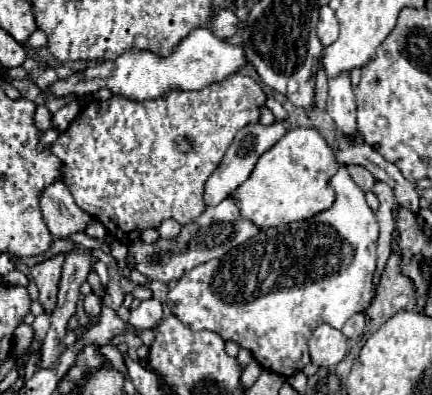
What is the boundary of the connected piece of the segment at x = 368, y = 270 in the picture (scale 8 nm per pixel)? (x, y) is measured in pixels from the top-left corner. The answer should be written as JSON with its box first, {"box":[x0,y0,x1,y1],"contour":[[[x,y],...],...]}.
{"box":[167,166,377,378],"contour":[[[345,166],[339,168],[329,184],[337,194],[329,210],[303,222],[265,228],[223,258],[209,260],[185,272],[179,284],[167,294],[167,304],[173,314],[191,330],[213,330],[223,340],[235,340],[239,346],[249,348],[253,358],[267,370],[285,378],[301,372],[311,362],[307,342],[313,330],[323,322],[341,328],[353,314],[365,312],[373,304],[377,290],[373,284],[377,272],[377,216]]]}

